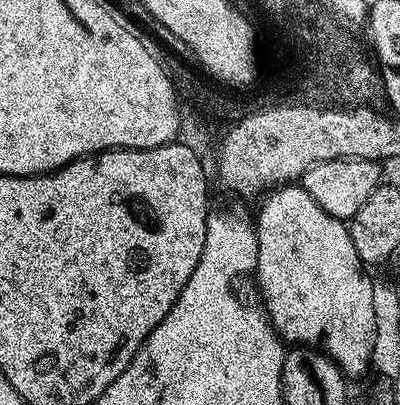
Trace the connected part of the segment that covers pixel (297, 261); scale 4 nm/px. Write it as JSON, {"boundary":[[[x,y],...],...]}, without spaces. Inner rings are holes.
{"boundary":[[[299,183],[280,185],[263,199],[255,230],[259,250],[253,280],[259,284],[259,293],[263,296],[261,305],[268,322],[284,342],[292,341],[290,344],[295,347],[314,347],[333,358],[348,378],[361,376],[370,367],[375,353],[379,321],[375,318],[375,289],[367,278],[368,270],[358,257],[348,226],[326,213]]]}

